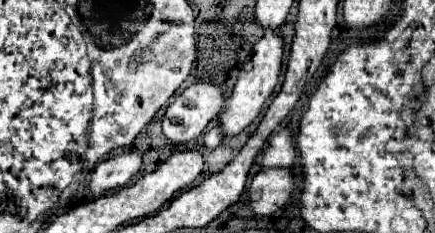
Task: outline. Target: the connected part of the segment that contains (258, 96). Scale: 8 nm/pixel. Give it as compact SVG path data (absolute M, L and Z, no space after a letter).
M280 27L278 29L266 29L264 37L254 45L254 51L250 55L250 61L248 61L248 69L244 67L238 75L238 81L234 85L234 91L232 91L232 97L226 101L226 111L224 115L220 117L220 125L224 127L224 133L228 137L244 131L262 111L264 103L268 101L268 97L272 95L278 79L280 79L280 71L282 71L282 55L284 55L284 37L280 33Z

